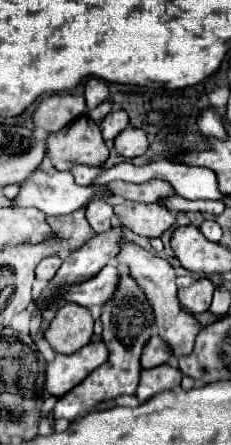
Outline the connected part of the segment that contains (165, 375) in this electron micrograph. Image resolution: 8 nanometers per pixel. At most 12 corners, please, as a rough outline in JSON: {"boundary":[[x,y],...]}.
{"boundary":[[170,364],[142,370],[136,398],[180,388],[180,370]]}

